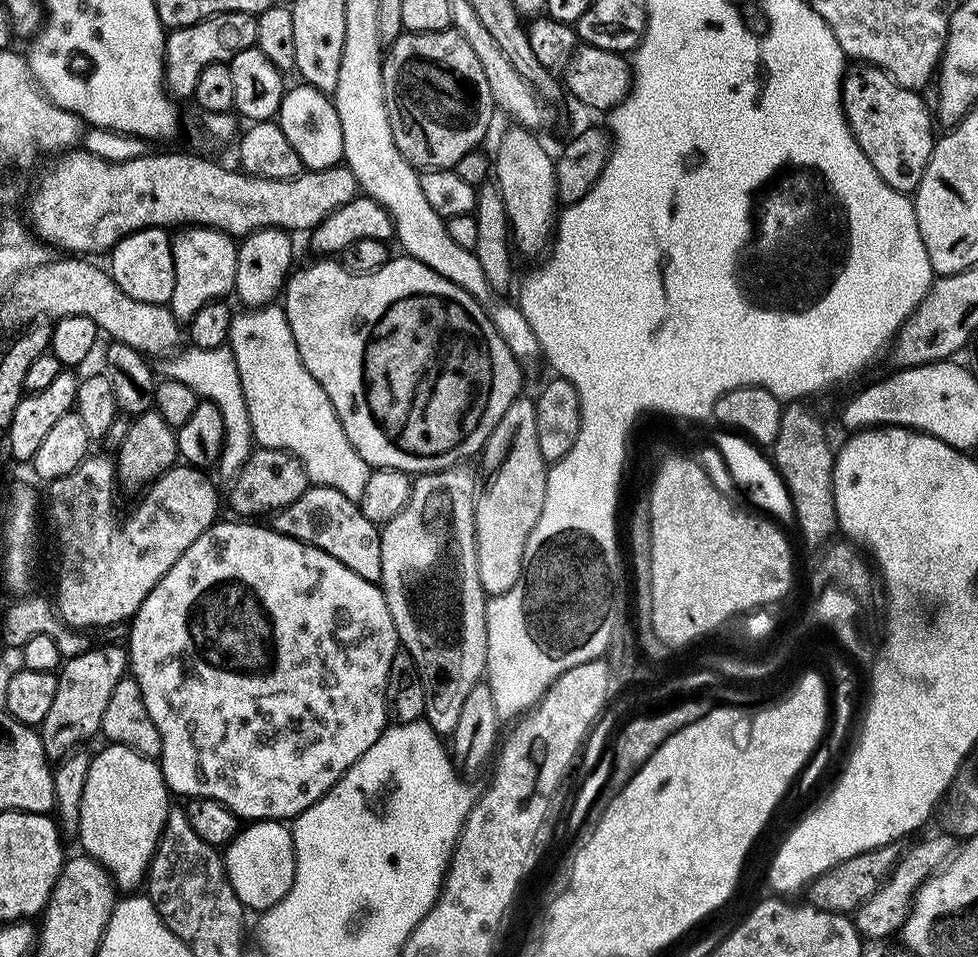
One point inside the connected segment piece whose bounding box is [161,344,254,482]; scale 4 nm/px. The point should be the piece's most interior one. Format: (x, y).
(213, 374)

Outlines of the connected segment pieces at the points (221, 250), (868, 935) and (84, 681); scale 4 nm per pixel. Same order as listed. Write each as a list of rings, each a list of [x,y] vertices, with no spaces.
[[[199,226],[181,227],[171,233],[170,239],[174,258],[174,290],[170,309],[177,320],[188,322],[204,306],[219,301],[233,291],[238,244],[225,232]]]
[[[945,832],[936,834],[916,843],[910,850],[905,849],[889,878],[853,913],[853,924],[863,939],[884,940],[895,931],[897,933],[912,908],[916,890],[955,853],[957,837]]]
[[[112,644],[80,652],[63,661],[56,676],[54,703],[38,726],[44,753],[49,761],[63,760],[65,756],[77,751],[83,745],[80,744],[83,740],[100,732],[102,714],[106,714],[106,702],[110,702],[112,691],[118,686],[118,682],[125,679],[128,667],[127,651],[123,647],[115,648]]]

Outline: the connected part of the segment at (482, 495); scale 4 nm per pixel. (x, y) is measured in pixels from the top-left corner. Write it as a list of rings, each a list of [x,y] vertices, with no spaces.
[[[517,402],[512,405],[510,409],[510,421],[516,429],[512,432],[512,441],[508,444],[508,453],[504,456],[504,461],[496,468],[496,473],[489,478],[488,481],[483,481],[482,487],[479,489],[476,497],[476,549],[478,550],[478,578],[482,582],[485,593],[491,594],[493,597],[498,598],[503,592],[509,592],[514,586],[514,582],[518,582],[520,577],[520,571],[522,570],[522,562],[524,561],[524,551],[526,550],[526,538],[530,538],[530,530],[534,530],[534,526],[538,522],[538,518],[542,514],[542,506],[544,505],[544,499],[546,498],[546,482],[548,481],[548,469],[549,465],[546,463],[542,454],[542,449],[538,446],[538,427],[535,426],[535,412],[536,409],[531,403],[523,404],[523,402]]]

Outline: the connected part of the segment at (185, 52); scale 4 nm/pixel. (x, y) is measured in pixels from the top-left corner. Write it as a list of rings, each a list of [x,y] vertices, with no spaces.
[[[220,12],[185,28],[174,28],[164,41],[164,83],[173,97],[192,98],[199,75],[211,63],[225,63],[256,42],[256,16],[251,12]]]

